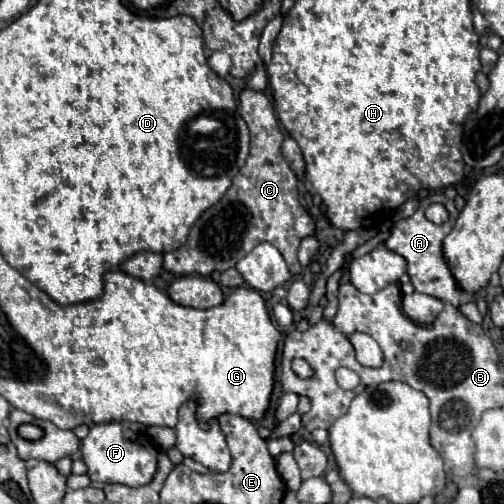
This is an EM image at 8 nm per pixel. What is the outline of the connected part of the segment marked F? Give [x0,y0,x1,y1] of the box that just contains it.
[81,423,157,487]

